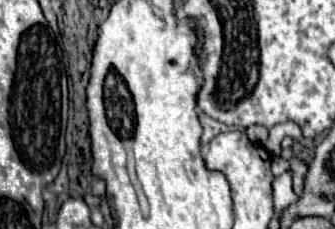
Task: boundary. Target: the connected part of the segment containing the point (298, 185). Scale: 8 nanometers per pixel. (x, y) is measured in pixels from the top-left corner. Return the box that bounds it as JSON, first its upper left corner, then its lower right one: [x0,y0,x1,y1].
[291,158,307,195]

